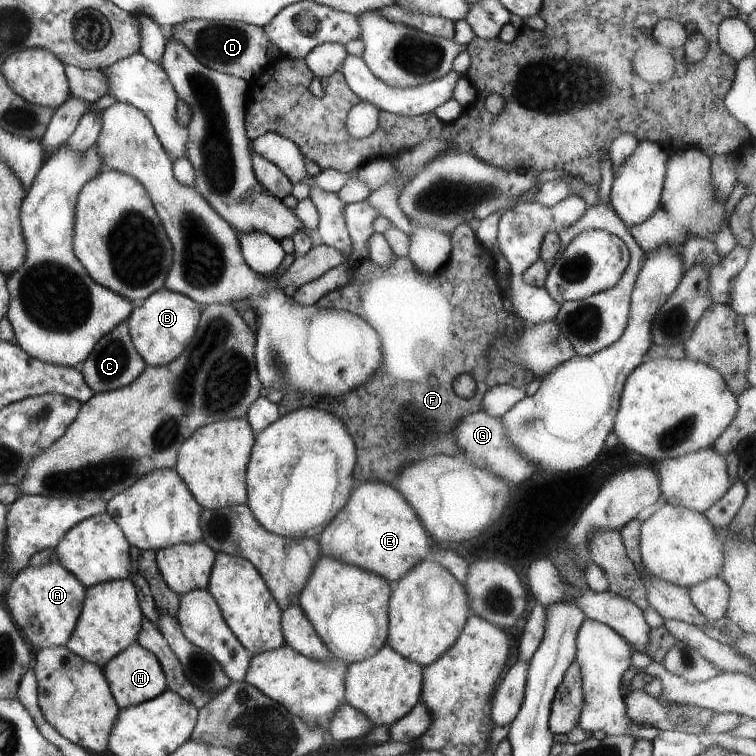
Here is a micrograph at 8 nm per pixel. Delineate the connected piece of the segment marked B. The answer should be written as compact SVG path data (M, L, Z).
M159 289L137 304L127 319L130 337L147 365L168 365L180 355L194 336L202 306L192 298L167 289Z

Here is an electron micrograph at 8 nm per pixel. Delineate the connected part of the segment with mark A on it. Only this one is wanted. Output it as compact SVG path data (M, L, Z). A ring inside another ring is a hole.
M59 562L33 568L25 567L12 578L8 589L9 614L22 636L34 648L66 645L76 629L87 589Z

